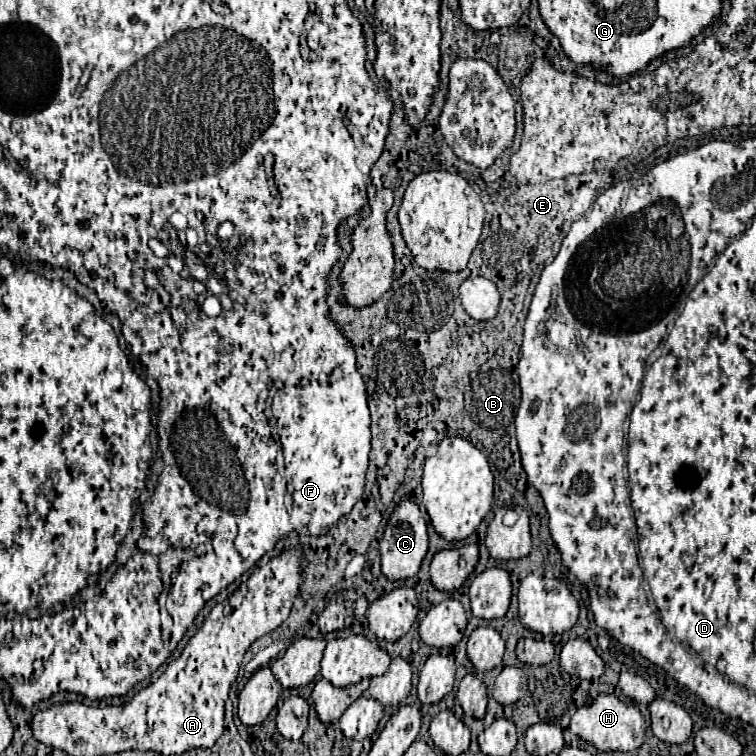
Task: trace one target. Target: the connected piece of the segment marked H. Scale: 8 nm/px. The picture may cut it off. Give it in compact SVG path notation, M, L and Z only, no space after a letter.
M598 694L592 704L584 704L572 714L570 730L602 752L630 752L642 746L646 722L634 702L622 702L614 694Z

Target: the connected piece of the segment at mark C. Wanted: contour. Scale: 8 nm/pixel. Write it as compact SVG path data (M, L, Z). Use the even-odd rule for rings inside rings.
M404 498L390 514L390 520L386 524L384 536L380 540L380 554L382 554L382 574L388 580L406 580L414 576L420 570L422 558L428 552L428 534L426 534L426 520L420 512L420 508Z

